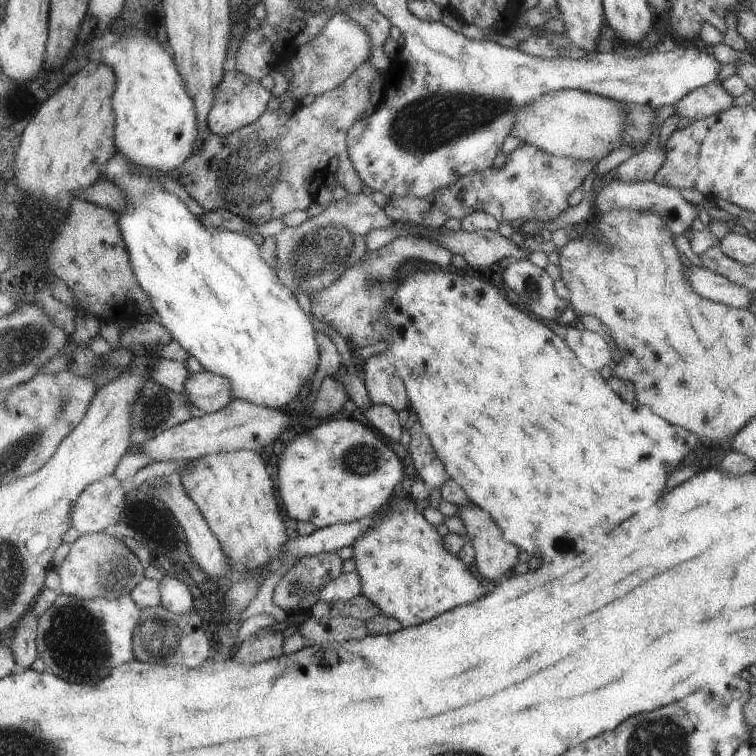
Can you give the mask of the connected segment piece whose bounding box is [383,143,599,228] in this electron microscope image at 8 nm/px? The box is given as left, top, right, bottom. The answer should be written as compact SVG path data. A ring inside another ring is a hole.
M523 143L506 154L502 166L495 168L491 165L482 171L473 171L423 198L411 195L391 197L383 209L393 222L417 227L441 228L447 218L461 219L473 211L486 212L499 222L518 224L534 219L550 226L553 219L568 207L566 200L569 194L580 188L583 178L598 162L598 158L581 160L560 157Z

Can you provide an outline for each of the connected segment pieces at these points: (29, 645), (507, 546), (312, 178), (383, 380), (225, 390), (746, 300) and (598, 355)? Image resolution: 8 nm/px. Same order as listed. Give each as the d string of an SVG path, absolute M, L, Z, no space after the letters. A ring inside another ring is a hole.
M24 612L17 621L14 635L11 637L11 650L14 654L15 668L13 674L29 668L29 665L37 658L35 642L36 616L34 612Z
M473 503L467 505L459 505L457 507L458 516L463 523L464 534L467 535L469 543L474 548L474 562L472 566L482 578L487 578L497 583L503 576L511 574L511 570L517 560L516 545L504 540L503 533L500 528L493 522L488 512L480 509Z
M365 59L339 86L317 95L308 106L296 104L295 114L285 120L283 112L275 109L275 112L263 111L257 120L231 134L219 136L210 132L180 167L178 184L204 212L225 209L253 225L265 224L273 218L281 219L292 210L307 210L325 180L329 156L335 156L347 148L351 126L374 110L369 104L369 84L377 78L377 74L383 74L383 71L378 71Z
M383 353L364 360L363 384L373 405L387 405L395 412L408 408L407 389L394 364Z
M205 370L188 376L182 394L190 404L205 413L214 413L231 400L229 381Z
M692 266L684 275L688 278L693 290L707 300L736 309L746 308L750 304L755 305L755 301L751 299L752 291L729 282L724 276L716 275L709 269Z
M569 324L563 338L574 352L581 366L590 371L599 371L611 362L611 350L607 342L592 331L579 330L575 325Z

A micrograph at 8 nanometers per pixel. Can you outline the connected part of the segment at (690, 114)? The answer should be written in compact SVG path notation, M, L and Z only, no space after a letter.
M718 82L709 83L703 87L697 87L690 93L679 99L674 106L674 114L689 120L699 120L716 115L718 112L731 107L733 97L724 91Z

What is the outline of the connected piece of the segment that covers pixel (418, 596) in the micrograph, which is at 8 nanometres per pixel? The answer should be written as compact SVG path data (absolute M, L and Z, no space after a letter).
M401 494L394 497L393 502L386 505L389 506L389 510L351 544L351 558L361 580L361 594L377 605L381 615L397 620L403 628L431 620L442 612L470 603L485 594L483 584L475 576L471 578L471 572L464 561L447 551L435 526L427 524L421 516L421 510L405 502L406 498L407 496Z

